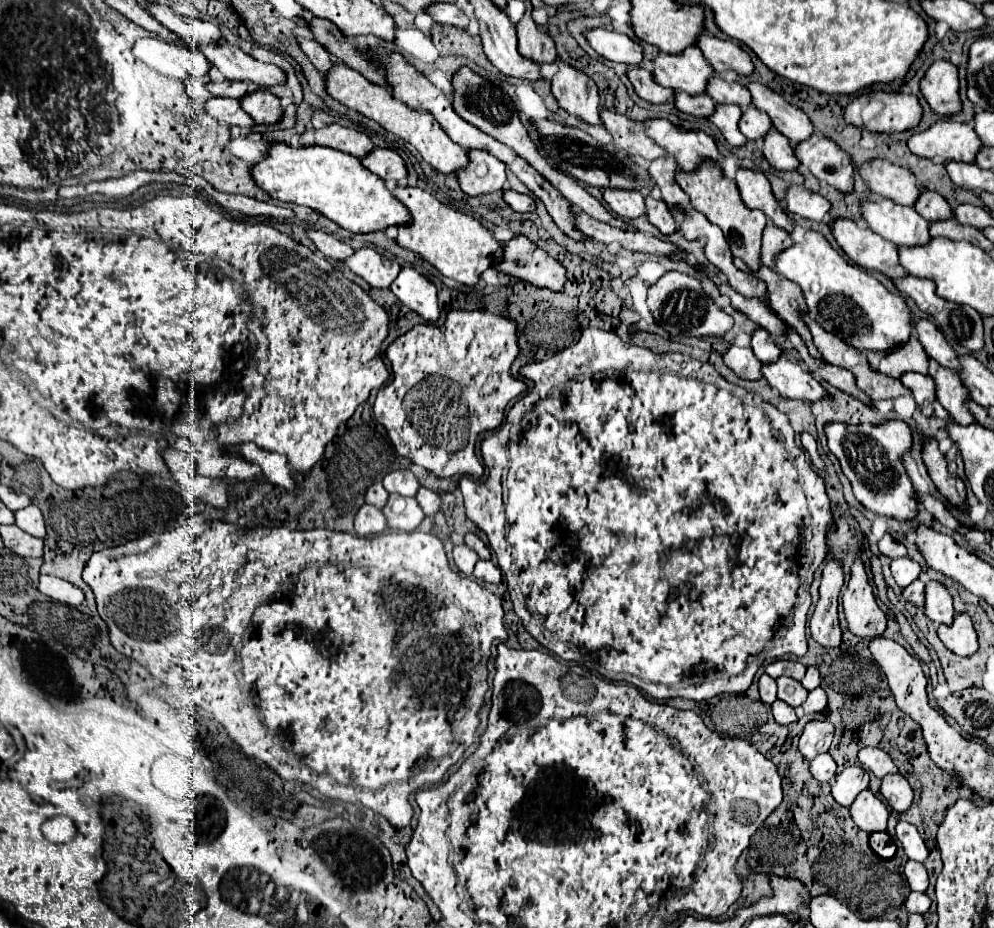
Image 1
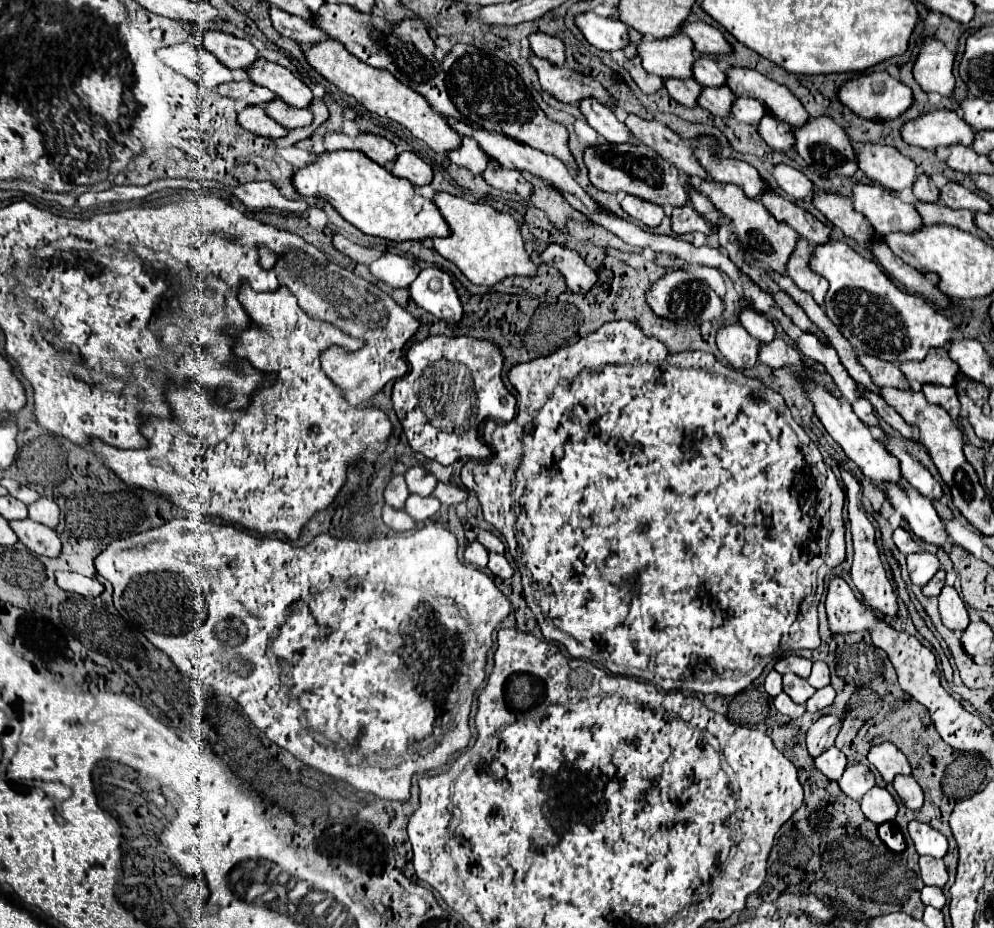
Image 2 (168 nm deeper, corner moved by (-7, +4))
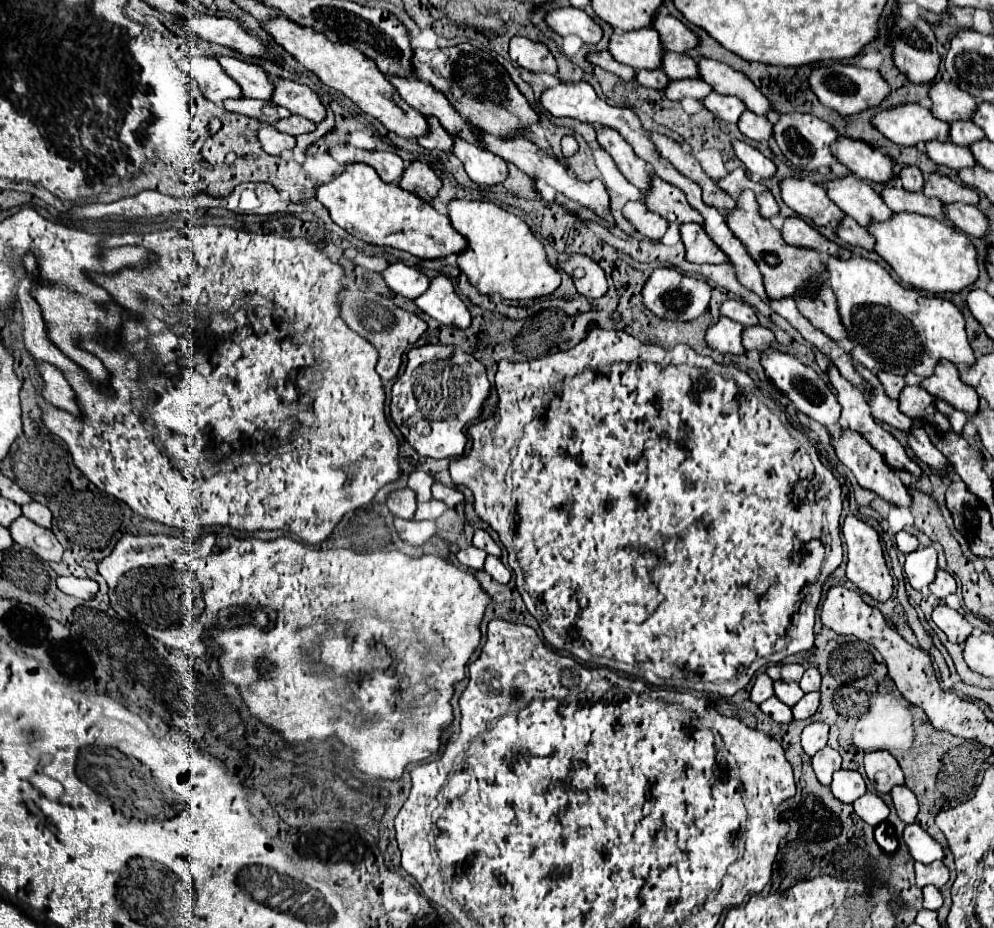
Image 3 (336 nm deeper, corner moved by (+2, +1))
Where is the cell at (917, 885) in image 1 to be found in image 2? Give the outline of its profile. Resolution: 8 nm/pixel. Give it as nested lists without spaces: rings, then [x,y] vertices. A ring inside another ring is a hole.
[[[923,855],[919,859],[919,867],[921,867],[921,879],[923,879],[925,885],[943,887],[947,883],[947,879],[949,879],[943,859],[935,859],[935,857]]]

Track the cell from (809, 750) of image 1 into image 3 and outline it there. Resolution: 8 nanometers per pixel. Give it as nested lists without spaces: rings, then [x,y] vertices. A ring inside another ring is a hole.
[[[812,722],[802,730],[802,748],[808,756],[822,750],[828,740],[828,724],[824,722]]]

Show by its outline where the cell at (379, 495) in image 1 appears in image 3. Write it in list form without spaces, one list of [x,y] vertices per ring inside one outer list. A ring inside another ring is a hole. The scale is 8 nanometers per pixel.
[[[402,488],[402,490],[394,490],[388,494],[386,498],[386,506],[394,516],[400,518],[412,518],[414,510],[416,510],[416,496],[410,488]]]

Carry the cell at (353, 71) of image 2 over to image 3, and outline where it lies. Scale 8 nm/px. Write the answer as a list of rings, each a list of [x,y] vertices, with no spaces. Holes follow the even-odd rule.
[[[282,14],[270,22],[264,22],[264,26],[266,32],[276,40],[276,44],[280,44],[286,52],[290,52],[306,70],[314,72],[326,86],[340,90],[362,112],[378,118],[390,132],[396,132],[398,136],[408,140],[416,140],[428,134],[426,118],[400,98],[398,90],[390,84],[390,80],[360,50],[354,50],[352,46],[332,44],[324,34],[318,34],[316,30],[310,28],[302,28]]]

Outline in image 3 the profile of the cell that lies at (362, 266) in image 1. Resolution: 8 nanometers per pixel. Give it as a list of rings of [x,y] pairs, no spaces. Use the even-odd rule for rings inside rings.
[[[394,262],[390,264],[384,272],[382,272],[382,278],[386,282],[386,286],[396,292],[396,294],[402,294],[410,300],[418,298],[418,294],[422,294],[426,290],[426,286],[430,284],[430,280],[418,272],[416,268],[410,268],[402,262]]]

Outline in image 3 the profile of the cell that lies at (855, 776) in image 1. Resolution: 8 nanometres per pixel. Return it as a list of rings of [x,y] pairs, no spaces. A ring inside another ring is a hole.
[[[856,770],[834,772],[834,780],[832,780],[830,788],[832,788],[832,794],[844,804],[854,804],[856,798],[866,792],[864,778]]]

